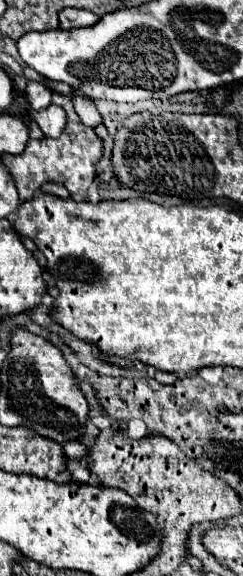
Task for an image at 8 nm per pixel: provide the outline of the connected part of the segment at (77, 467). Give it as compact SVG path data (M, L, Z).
M69 460L69 462L67 462L67 468L69 468L69 472L73 474L73 478L75 478L77 482L83 482L83 484L89 482L91 472L87 470L87 464L85 464L85 462L81 462L81 460Z

